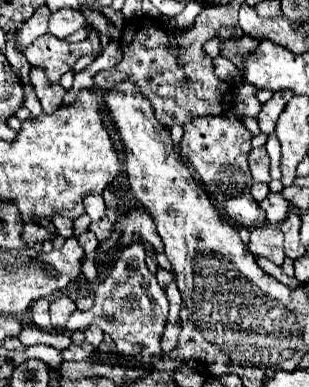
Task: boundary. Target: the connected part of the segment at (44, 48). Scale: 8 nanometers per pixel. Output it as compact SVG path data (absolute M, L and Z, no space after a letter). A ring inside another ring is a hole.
M91 33L87 39L79 43L69 43L65 39L57 39L53 35L37 37L27 49L25 57L33 67L45 71L51 83L57 83L59 77L71 71L73 63L83 55L99 55L101 53L101 39L97 33Z

